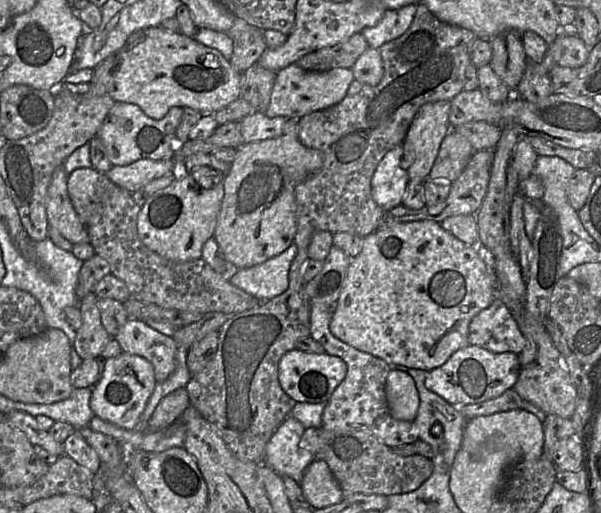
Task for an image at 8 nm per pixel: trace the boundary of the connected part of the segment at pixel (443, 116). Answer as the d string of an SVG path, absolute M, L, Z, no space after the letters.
M449 100L426 103L420 107L412 120L406 137L402 142L402 167L407 171L409 181L423 184L429 177L440 145L445 136L452 129L449 122L450 108L451 101Z

